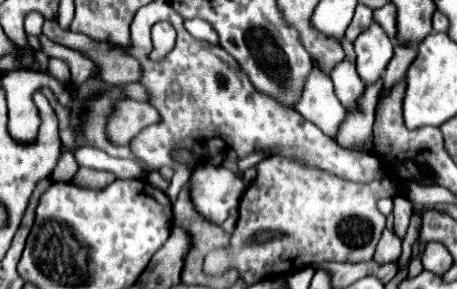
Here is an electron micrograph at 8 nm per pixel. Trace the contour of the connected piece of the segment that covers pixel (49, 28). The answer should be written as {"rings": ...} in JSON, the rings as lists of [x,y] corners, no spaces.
{"rings":[[[44,21],[42,35],[92,59],[98,65],[100,77],[110,85],[122,87],[128,83],[138,83],[142,77],[140,61],[126,53],[124,47],[118,47],[108,41],[94,41],[86,35],[76,35],[72,31],[64,31],[56,21]]]}

